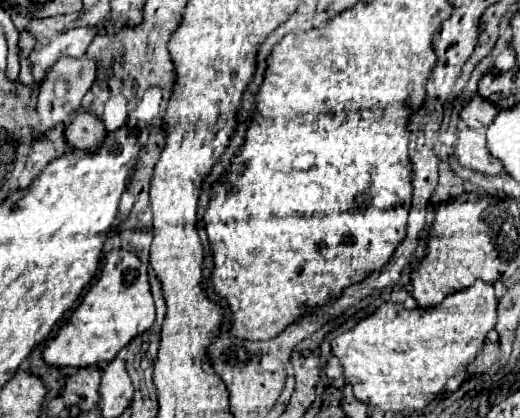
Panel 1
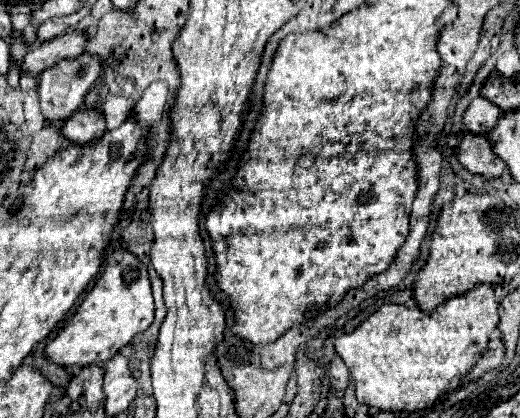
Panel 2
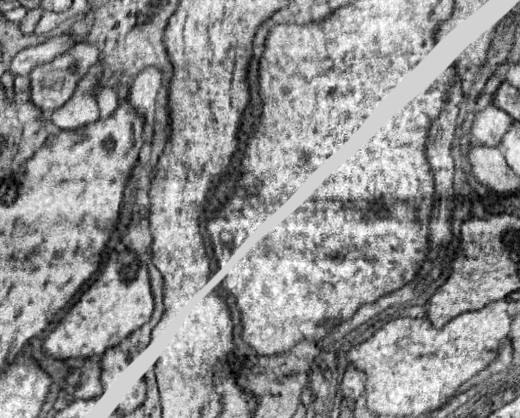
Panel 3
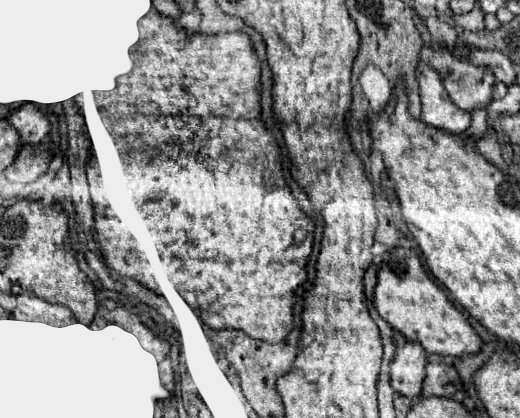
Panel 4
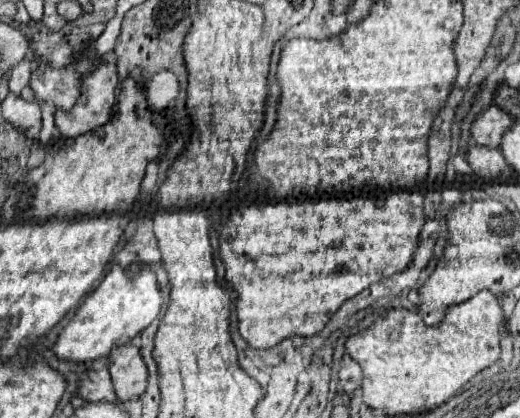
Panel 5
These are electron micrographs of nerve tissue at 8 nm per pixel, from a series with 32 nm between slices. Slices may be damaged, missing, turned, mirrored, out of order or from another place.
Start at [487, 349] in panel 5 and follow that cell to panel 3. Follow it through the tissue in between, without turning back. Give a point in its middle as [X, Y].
[410, 369]

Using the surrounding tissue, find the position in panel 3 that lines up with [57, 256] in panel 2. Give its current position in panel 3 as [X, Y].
[52, 251]

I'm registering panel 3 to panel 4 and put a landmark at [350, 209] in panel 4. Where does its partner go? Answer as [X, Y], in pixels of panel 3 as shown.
[175, 211]

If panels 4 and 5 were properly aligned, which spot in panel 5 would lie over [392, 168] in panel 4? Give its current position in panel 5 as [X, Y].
[135, 172]

